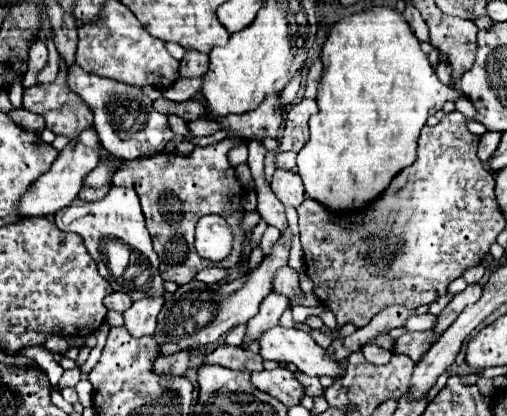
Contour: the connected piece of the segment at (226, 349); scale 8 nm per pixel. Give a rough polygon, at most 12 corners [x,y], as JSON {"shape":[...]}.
{"shape":[[217,347],[203,363],[237,371],[263,370],[263,359],[249,349]]}

